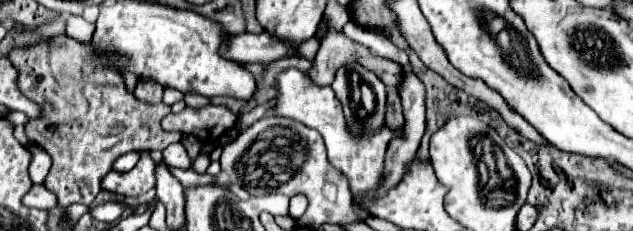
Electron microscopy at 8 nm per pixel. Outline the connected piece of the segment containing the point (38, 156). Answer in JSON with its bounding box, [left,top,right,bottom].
[29,145,51,183]

